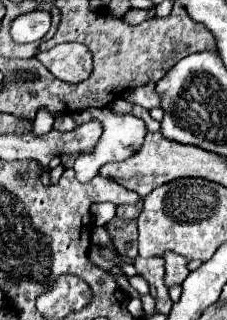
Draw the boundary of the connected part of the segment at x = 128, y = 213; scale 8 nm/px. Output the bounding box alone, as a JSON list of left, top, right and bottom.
[116,200,142,220]

